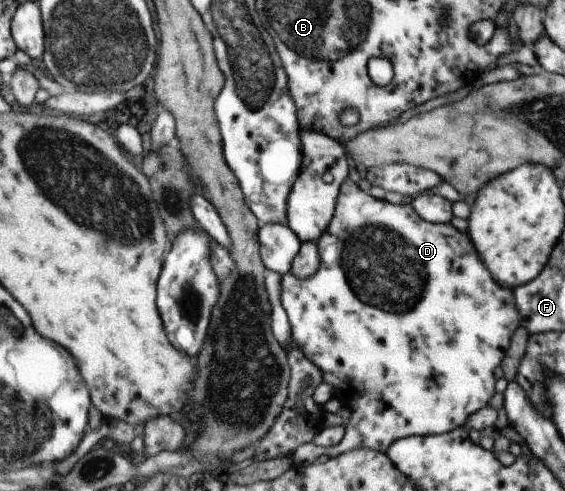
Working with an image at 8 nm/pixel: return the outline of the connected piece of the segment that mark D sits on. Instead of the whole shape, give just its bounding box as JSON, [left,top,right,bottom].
[279,180,521,467]

